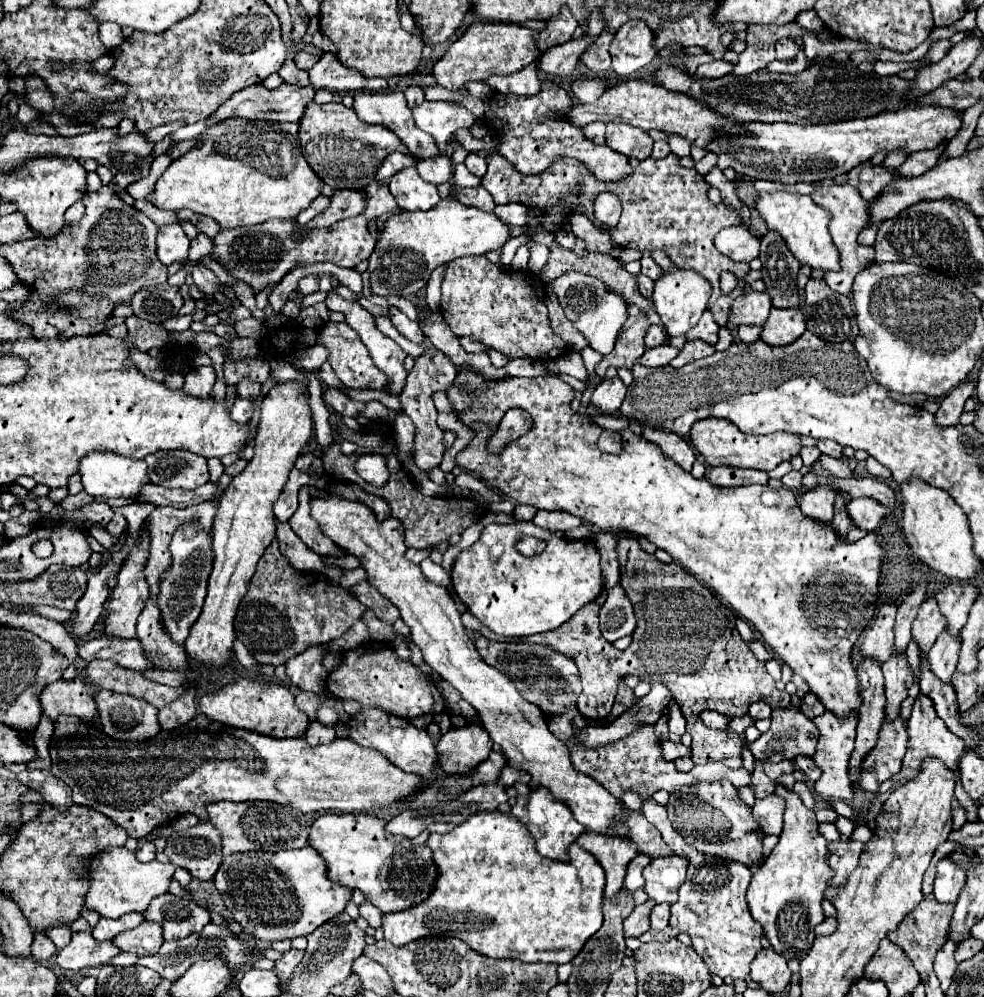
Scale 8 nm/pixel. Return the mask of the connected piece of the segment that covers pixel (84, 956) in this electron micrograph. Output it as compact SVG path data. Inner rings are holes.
M91 931L73 933L71 943L57 953L57 963L61 969L79 971L83 967L97 967L109 963L121 951L111 941L93 939Z

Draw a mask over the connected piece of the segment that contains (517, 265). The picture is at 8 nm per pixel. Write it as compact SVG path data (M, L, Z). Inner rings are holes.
M521 245L517 249L517 253L514 256L510 268L514 271L527 271L529 257L530 251L528 247L526 245Z

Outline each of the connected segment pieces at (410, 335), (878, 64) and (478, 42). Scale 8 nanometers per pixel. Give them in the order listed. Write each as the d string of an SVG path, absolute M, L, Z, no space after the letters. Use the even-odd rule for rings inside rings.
M389 307L389 319L395 325L395 329L409 341L417 343L417 345L425 345L425 335L421 333L421 327L417 321L411 321L405 313L401 313L397 307Z
M873 61L873 71L881 75L895 75L903 69L919 69L919 63L885 63L885 61Z
M475 21L447 49L447 53L433 65L433 75L441 87L459 89L467 81L483 81L489 75L517 73L541 55L541 51L537 49L537 43L533 41L533 37L537 37L537 33L539 31L533 31L533 29L523 27L523 25Z

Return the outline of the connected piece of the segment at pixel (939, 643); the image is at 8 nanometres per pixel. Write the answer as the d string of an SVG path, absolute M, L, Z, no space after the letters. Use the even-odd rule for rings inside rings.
M945 629L941 637L937 637L933 649L929 649L929 663L935 675L949 683L951 675L957 667L957 649L961 649L961 637L949 637L949 631Z

